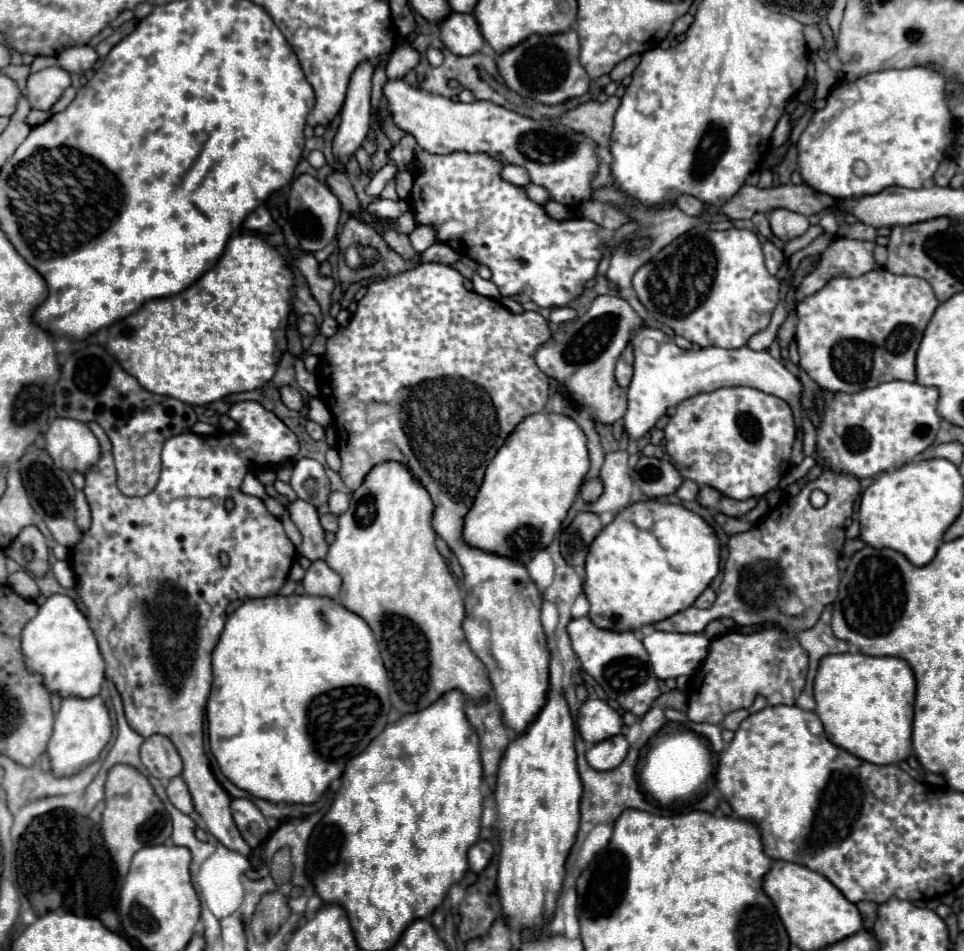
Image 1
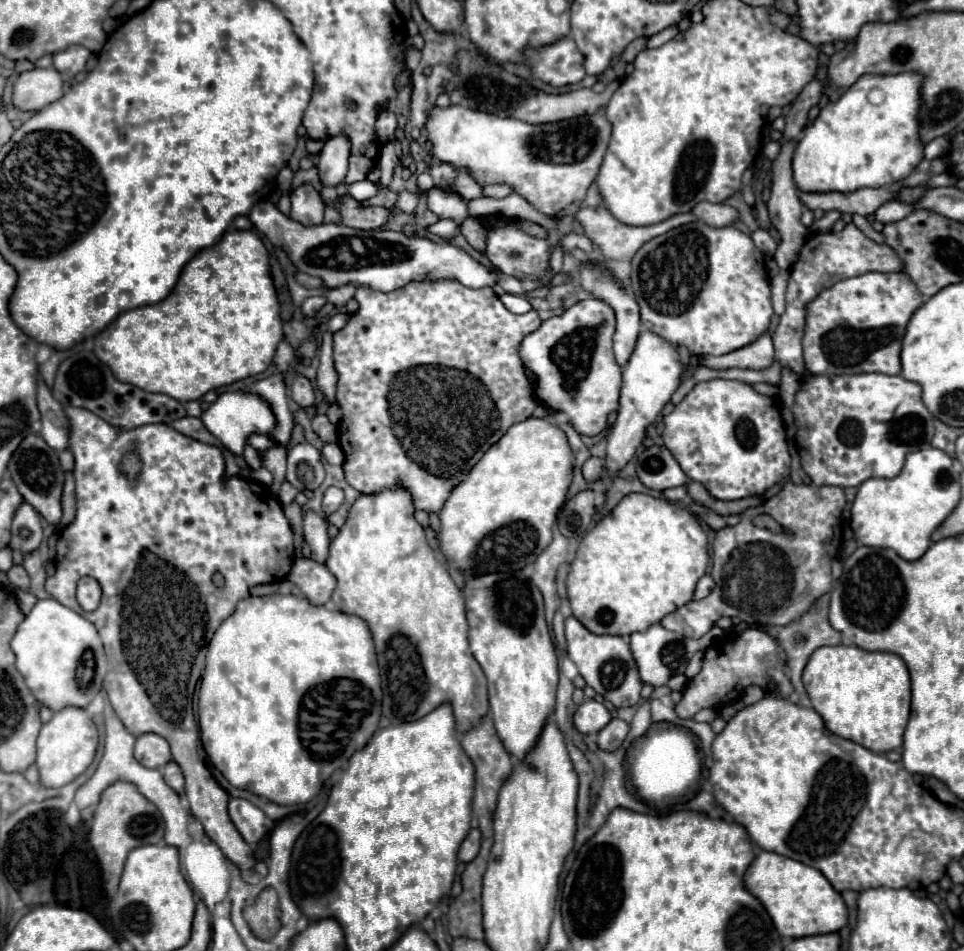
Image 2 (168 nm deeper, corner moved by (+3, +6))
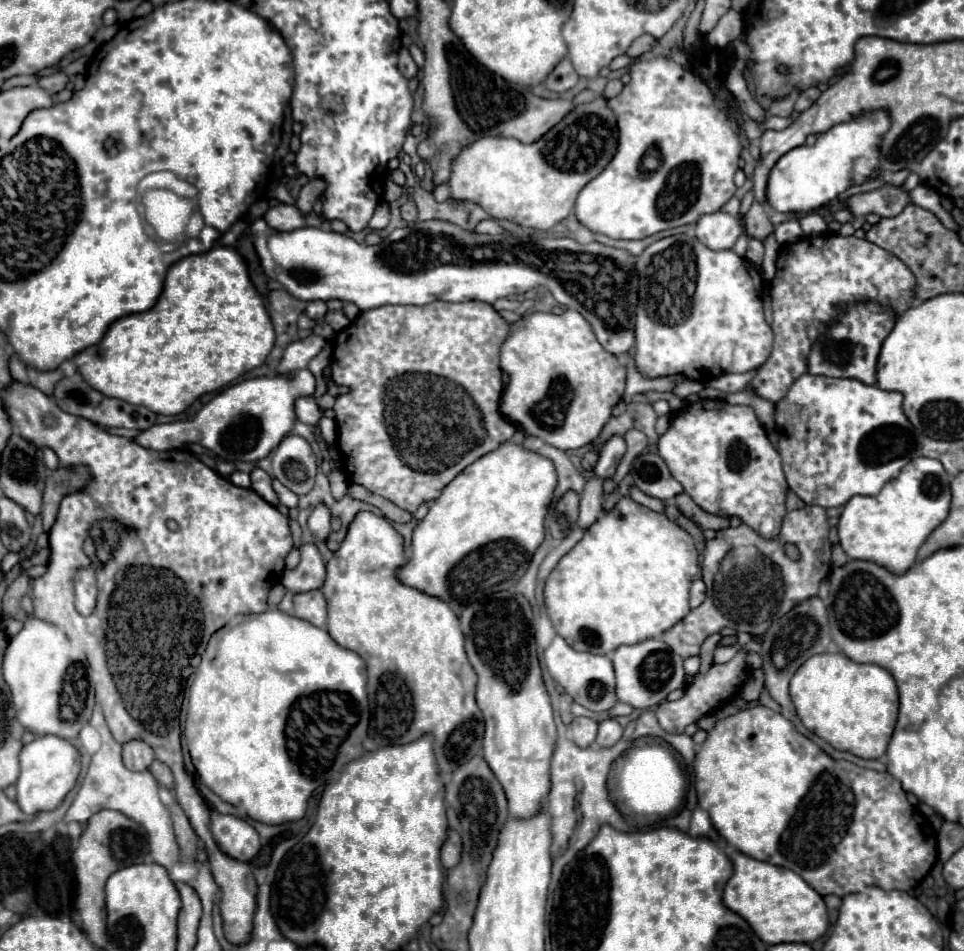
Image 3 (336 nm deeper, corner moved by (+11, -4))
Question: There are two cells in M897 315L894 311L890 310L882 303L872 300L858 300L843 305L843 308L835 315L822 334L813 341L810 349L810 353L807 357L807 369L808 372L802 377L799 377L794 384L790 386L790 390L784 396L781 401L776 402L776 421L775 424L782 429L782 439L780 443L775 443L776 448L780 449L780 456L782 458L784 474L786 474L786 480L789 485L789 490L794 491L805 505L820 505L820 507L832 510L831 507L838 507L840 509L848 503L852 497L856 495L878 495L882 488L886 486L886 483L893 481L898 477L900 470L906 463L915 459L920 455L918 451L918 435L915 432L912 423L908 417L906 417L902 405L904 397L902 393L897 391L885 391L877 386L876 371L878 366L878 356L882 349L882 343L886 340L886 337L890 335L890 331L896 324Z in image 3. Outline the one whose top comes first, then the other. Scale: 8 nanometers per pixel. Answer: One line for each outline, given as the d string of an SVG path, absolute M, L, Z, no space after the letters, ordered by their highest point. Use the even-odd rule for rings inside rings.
M858 300L843 305L822 334L813 341L807 357L809 375L848 378L877 385L876 371L882 343L896 324L897 315L882 303Z
M805 373L802 377L799 377L794 384L790 386L790 390L784 396L781 401L776 402L776 421L775 424L782 429L782 439L780 443L775 443L776 448L780 449L780 456L782 458L784 474L786 474L786 480L789 485L789 490L794 491L805 505L820 505L820 507L832 510L831 507L838 507L840 509L848 503L852 497L856 495L878 495L882 488L886 486L886 483L893 481L894 478L898 477L900 470L906 463L915 459L920 455L918 451L918 435L915 432L912 423L908 417L906 417L904 410L902 410L904 397L902 393L897 391L885 391L880 389L877 385L866 385L862 381L848 378L832 378L824 376L809 375Z

